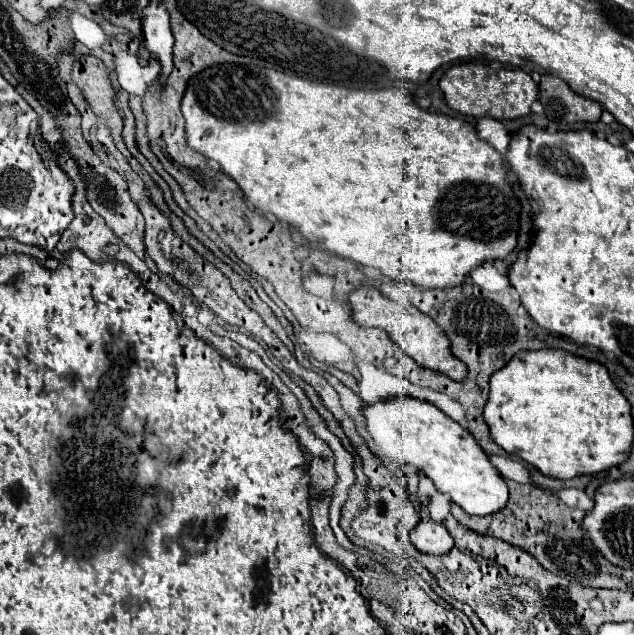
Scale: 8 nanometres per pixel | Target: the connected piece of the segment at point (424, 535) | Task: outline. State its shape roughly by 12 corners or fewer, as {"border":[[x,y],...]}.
{"border":[[419,522],[411,542],[425,554],[447,554],[455,546],[443,524]]}

